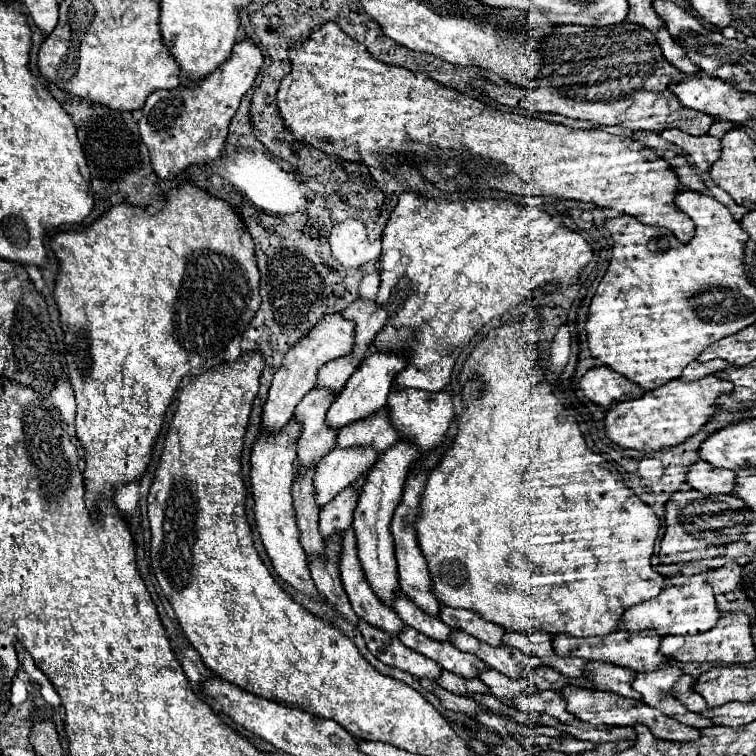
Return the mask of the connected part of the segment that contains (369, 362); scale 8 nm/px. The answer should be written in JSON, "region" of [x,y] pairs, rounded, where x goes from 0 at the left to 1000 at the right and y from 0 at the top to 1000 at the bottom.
{"region":[[[493,466],[488,468],[480,479],[478,487],[472,487],[472,492],[467,492],[467,497],[462,500],[462,508],[456,508],[456,513],[448,519],[448,524],[443,526],[443,532],[438,534],[435,545],[433,545],[433,561],[438,566],[454,566],[470,556],[485,553],[491,548],[496,548],[499,542],[509,540],[512,534],[512,521],[517,516],[520,500],[525,497],[525,492],[530,492],[536,487],[538,476],[533,468],[525,466]]]}

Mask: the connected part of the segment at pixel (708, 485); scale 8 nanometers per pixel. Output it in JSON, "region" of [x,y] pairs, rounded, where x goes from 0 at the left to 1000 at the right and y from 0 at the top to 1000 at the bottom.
{"region":[[[930,608],[917,614],[909,627],[909,638],[930,653],[967,653],[972,632],[975,624],[946,619]]]}

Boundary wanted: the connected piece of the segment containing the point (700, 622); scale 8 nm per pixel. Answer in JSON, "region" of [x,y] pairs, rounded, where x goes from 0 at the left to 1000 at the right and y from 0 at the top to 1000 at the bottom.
{"region":[[[922,759],[914,762],[906,772],[898,775],[882,775],[874,780],[869,791],[853,794],[848,799],[840,799],[824,810],[824,825],[832,836],[851,836],[851,833],[866,833],[872,841],[882,839],[922,839],[943,831],[943,825],[951,820],[954,810],[948,807],[943,780],[933,762]]]}

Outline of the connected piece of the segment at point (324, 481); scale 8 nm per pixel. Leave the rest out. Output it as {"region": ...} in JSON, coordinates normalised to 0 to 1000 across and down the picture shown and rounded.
{"region":[[[446,593],[435,598],[422,614],[417,624],[417,653],[419,667],[427,669],[438,664],[454,646],[464,643],[472,630],[480,630],[493,611],[499,608],[499,598],[493,593]]]}

